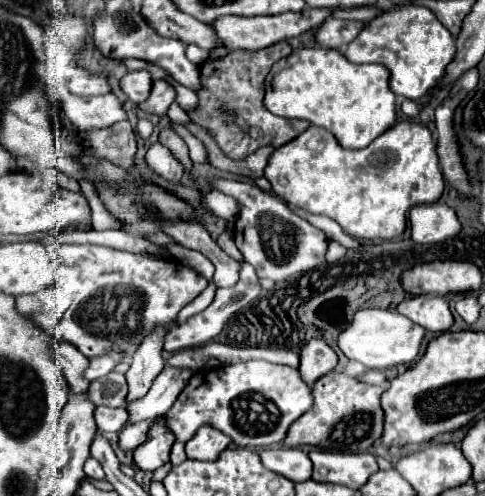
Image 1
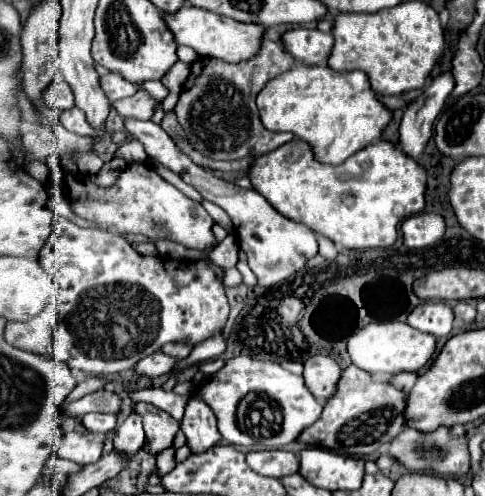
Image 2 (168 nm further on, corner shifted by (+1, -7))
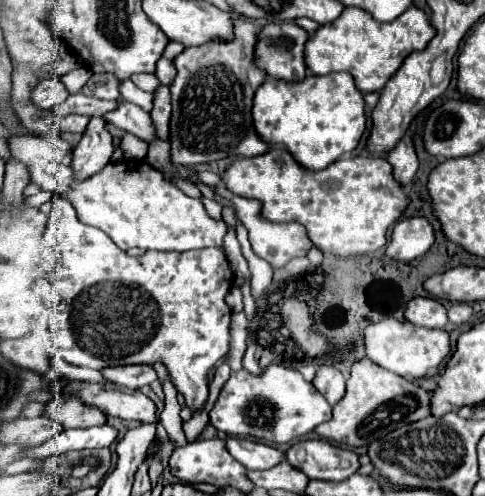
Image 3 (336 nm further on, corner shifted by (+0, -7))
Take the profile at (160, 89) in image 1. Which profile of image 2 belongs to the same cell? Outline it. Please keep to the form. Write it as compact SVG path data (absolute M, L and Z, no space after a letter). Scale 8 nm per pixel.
M139 88L137 94L133 94L131 98L125 98L125 100L119 100L119 102L113 102L111 104L121 116L133 116L133 118L151 118L153 116L153 110L157 106L157 102L145 92Z

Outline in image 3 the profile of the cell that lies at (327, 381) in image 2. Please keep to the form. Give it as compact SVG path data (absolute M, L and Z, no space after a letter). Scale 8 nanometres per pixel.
M322 364L322 366L316 368L316 376L314 376L312 384L328 400L328 404L334 406L344 396L346 380L344 380L344 376L338 368Z

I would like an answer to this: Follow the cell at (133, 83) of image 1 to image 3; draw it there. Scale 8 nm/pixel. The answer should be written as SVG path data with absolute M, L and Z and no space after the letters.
M92 74L90 80L84 84L82 94L104 98L104 100L118 100L120 98L120 80L114 74Z

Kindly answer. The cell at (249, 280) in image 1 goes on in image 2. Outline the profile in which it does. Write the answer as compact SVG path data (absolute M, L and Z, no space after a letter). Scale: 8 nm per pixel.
M155 352L143 360L137 362L135 366L135 374L137 376L147 376L147 378L157 378L163 376L167 372L171 372L171 368L177 364L175 358L163 354L163 352Z

